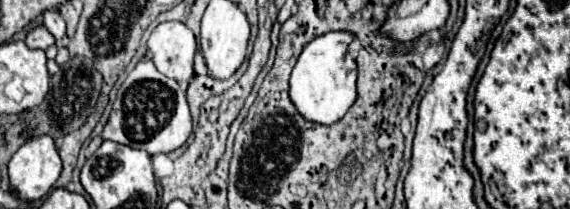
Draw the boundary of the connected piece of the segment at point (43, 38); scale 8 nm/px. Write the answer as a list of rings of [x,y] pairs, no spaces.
[[[40,25],[26,35],[26,45],[30,49],[48,49],[50,45],[54,45],[54,37],[50,37],[50,31],[44,25]]]

